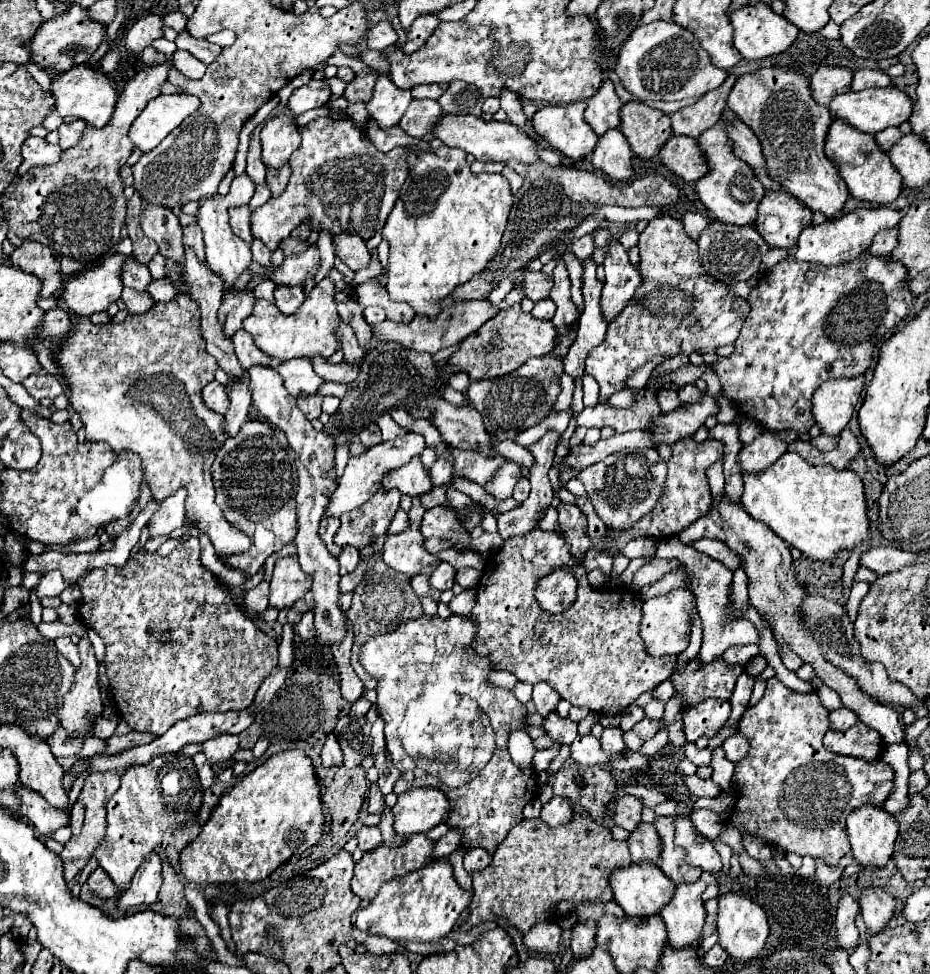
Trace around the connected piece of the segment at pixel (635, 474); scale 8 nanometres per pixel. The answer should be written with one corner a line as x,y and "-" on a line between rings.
636,449
632,453
622,451
586,467
578,473
578,479
584,483
600,519
612,529
626,529
632,527
643,515
648,515
660,499
666,479
666,463
654,449

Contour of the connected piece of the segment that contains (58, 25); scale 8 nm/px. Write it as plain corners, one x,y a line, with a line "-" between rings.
72,5
64,15
56,15
56,19
44,21
38,27
36,35
24,47
30,53
30,61
36,63
42,71
46,71
46,73
64,73
72,65
88,63
92,53
102,43
104,33
106,33
106,27
102,23
90,21
86,9
82,9
78,5

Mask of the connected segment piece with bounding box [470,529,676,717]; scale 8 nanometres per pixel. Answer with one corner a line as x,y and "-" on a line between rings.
530,531
528,535
520,535
508,539
504,547
486,559
482,579
476,593
476,605
470,613
470,619
476,623
476,653
488,655
492,659
492,667
498,671
510,671
516,675
518,681
536,685
548,683
558,691
558,695
572,705
586,707
596,715
620,715
628,705
632,705
638,695
644,691
652,691
656,685
672,675
676,667
676,655
652,657
644,651
644,643
640,641
640,615
642,615
642,599
634,591
618,588
619,591
611,593
609,589
594,589
590,586
588,571
581,565
574,569
574,576
578,581
577,592
590,592
588,599
578,599
570,609
560,615
550,615
542,611
534,599
536,585
540,577
548,571
564,569
572,565
568,555
568,545
562,541
558,531

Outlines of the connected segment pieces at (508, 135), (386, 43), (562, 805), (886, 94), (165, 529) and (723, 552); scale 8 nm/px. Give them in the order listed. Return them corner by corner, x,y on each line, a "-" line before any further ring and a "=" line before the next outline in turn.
444,113
442,119
432,129
434,137
440,139
448,147
460,147
466,153
474,155
478,161
510,161
516,159
520,163
534,163
538,161
536,155
536,143
522,131
516,129
516,125
508,121
488,121
484,123
480,117
474,115
452,115
=
380,21
378,25
374,25
368,33
366,33
366,47
368,49
378,49
382,51
382,47
390,47
398,41
396,31
392,29
390,21
=
554,795
544,807
542,807
542,821
550,827
558,827
568,823
568,819
572,817
572,803
568,803
568,799
=
886,87
886,89
864,89
864,91
858,91
858,93
842,93
842,95
836,95
830,103
830,113
840,119
846,119
852,127
864,131
864,133
878,133
880,129
886,129
886,127
900,127
904,121
908,121
908,117
912,115
912,99
900,91
898,87
=
178,489
174,495
160,501
158,511
152,515
148,523
152,537
170,535
174,529
184,525
184,499
186,499
186,491
=
700,539
700,541
694,541
692,547
694,547
696,551
700,551
700,553
712,557
712,559
722,561
730,571
736,571
736,569
742,567
740,559
726,547
726,543
720,543
720,541
716,541
716,539

